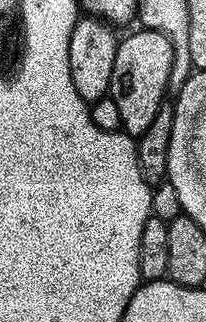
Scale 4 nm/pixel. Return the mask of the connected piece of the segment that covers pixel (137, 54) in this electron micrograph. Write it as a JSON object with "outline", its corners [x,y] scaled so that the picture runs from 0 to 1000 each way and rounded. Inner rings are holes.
{"outline":[[[670,96],[573,127],[529,289],[529,311],[558,320],[558,348],[597,382],[583,385],[592,407],[641,429],[723,404],[762,342],[801,320],[820,205],[840,205],[840,143],[820,143],[820,118],[777,99]]]}

